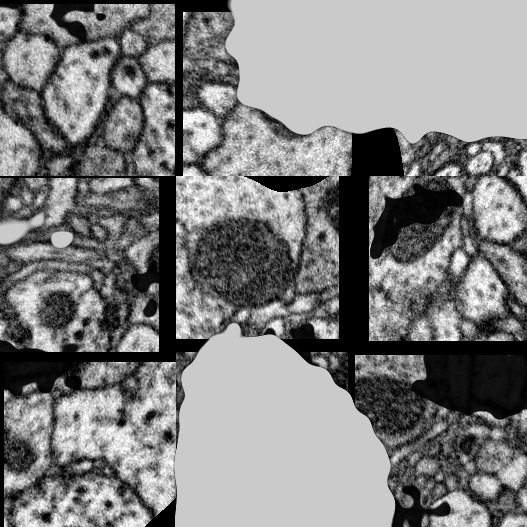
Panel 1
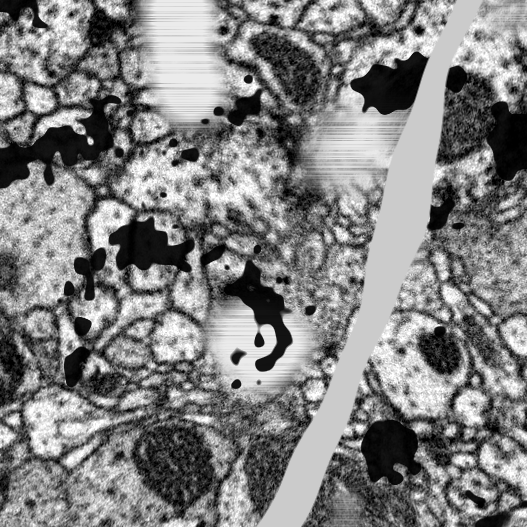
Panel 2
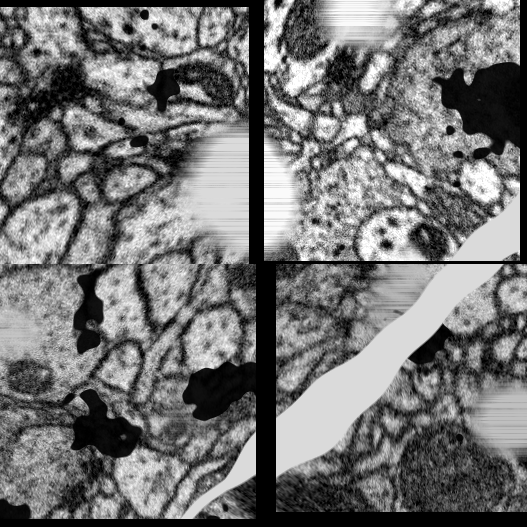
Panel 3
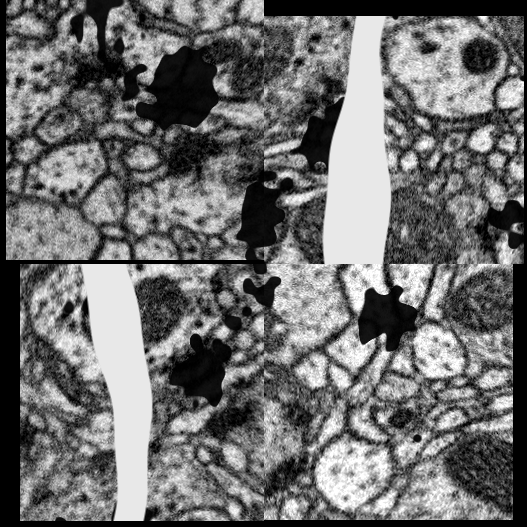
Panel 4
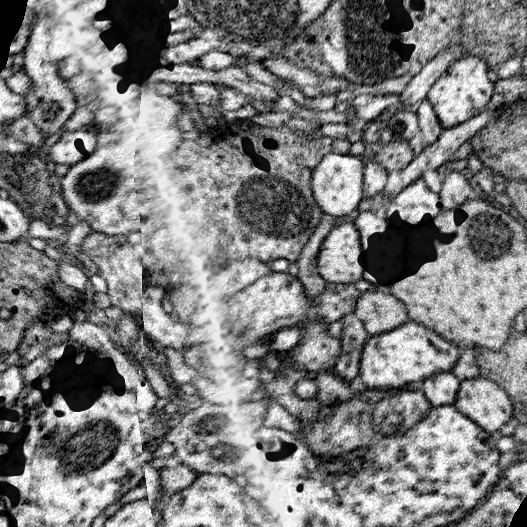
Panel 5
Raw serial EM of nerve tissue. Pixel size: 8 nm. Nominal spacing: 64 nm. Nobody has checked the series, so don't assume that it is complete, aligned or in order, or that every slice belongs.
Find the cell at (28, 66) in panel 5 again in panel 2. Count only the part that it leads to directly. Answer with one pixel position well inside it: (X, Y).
(503, 458)

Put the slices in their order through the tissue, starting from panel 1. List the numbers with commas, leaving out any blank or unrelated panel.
1, 5, 4, 3, 2

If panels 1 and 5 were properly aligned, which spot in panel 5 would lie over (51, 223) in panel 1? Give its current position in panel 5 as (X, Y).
(172, 342)

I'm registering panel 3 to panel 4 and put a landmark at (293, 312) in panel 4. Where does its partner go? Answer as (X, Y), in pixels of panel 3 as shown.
(55, 356)

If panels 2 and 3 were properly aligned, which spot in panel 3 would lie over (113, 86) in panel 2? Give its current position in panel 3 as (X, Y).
(57, 158)

